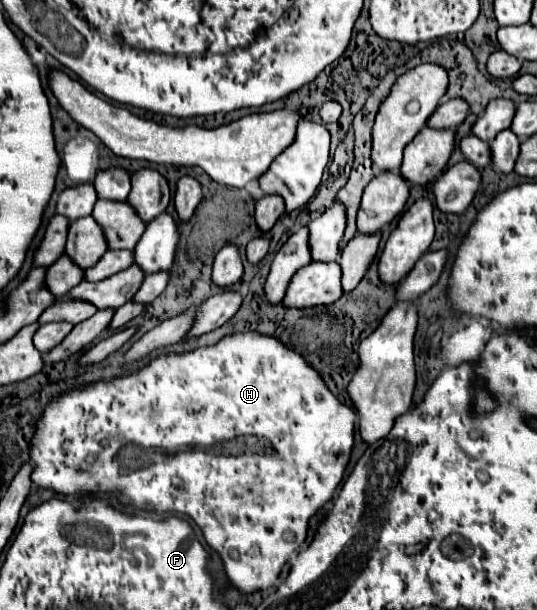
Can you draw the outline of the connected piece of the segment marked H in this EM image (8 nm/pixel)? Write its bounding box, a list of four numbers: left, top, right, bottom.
[31,332,355,594]

